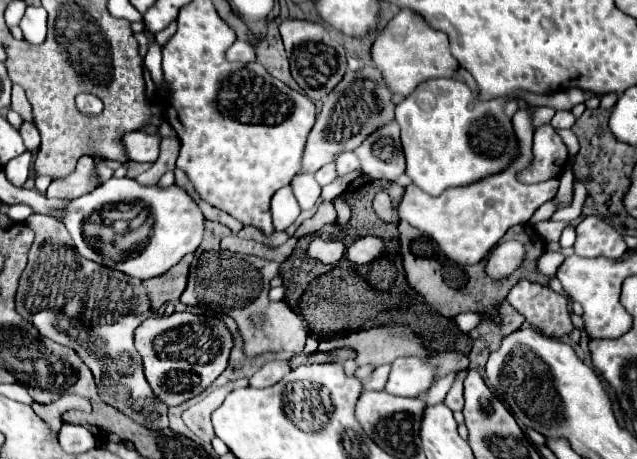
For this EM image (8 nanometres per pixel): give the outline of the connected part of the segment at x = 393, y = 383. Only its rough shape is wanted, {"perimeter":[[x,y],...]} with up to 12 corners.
{"perimeter":[[415,356],[393,362],[385,390],[417,398],[437,366]]}

